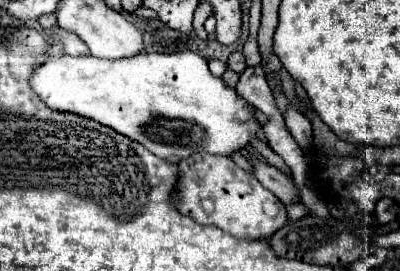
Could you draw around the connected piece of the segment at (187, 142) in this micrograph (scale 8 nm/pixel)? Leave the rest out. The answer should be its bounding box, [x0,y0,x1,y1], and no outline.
[29,52,265,162]

